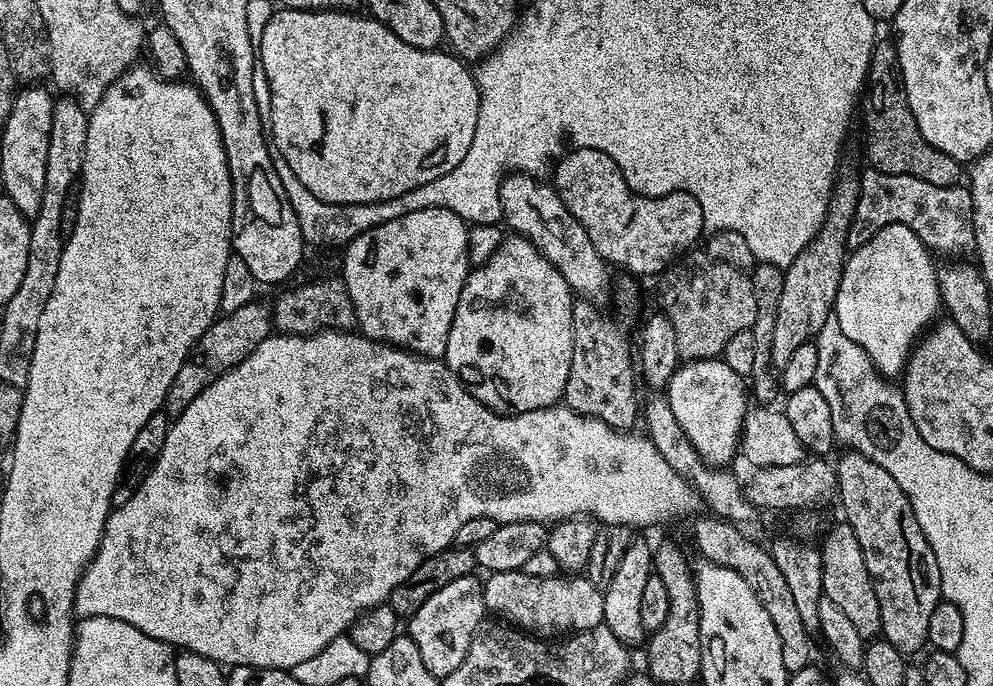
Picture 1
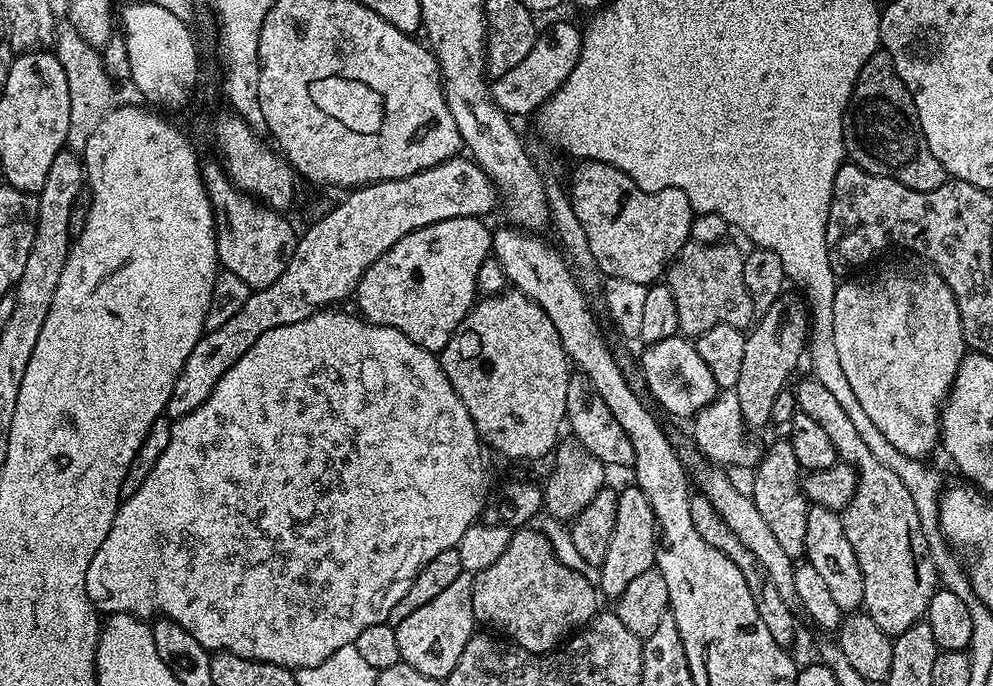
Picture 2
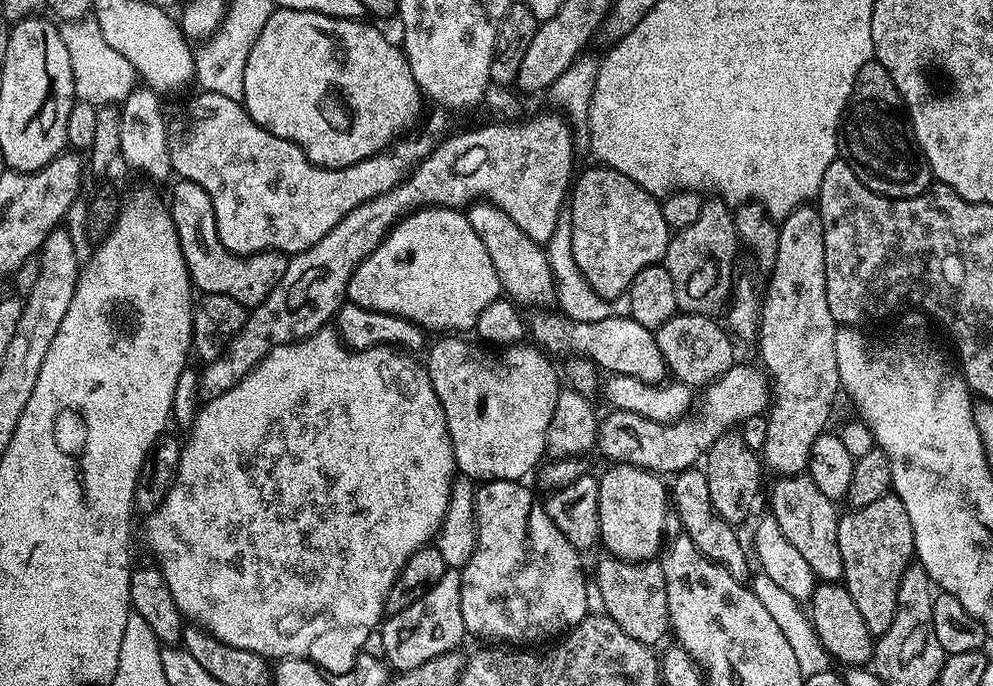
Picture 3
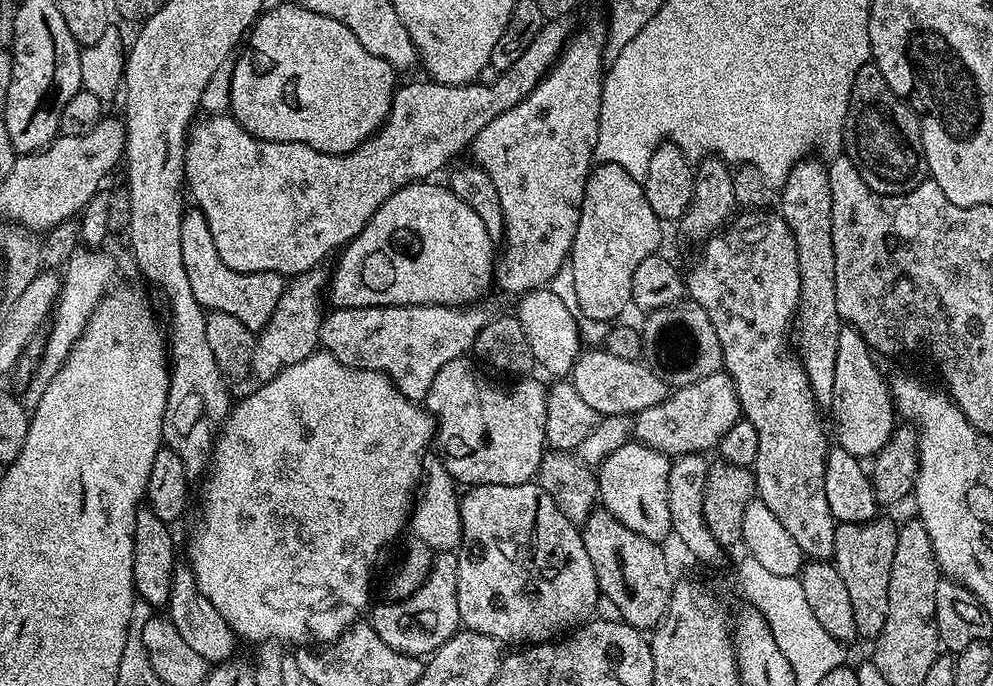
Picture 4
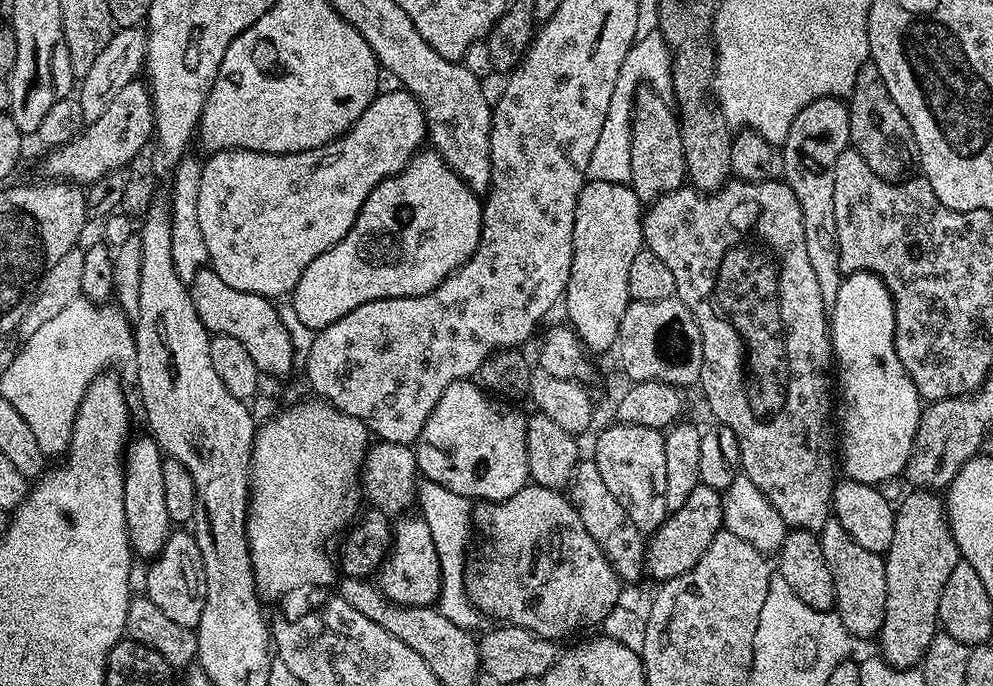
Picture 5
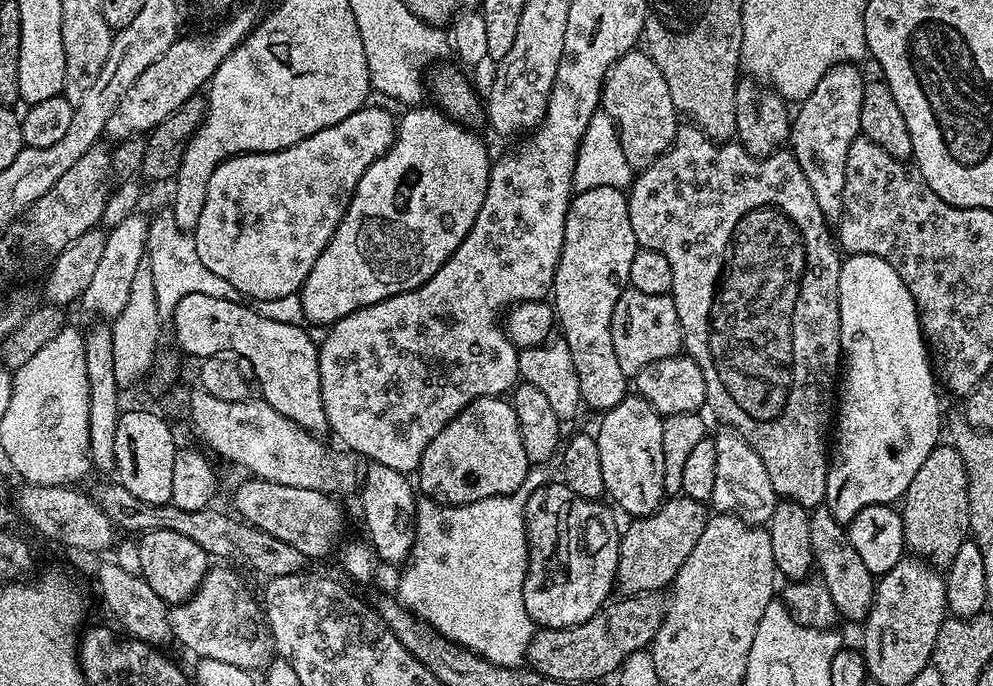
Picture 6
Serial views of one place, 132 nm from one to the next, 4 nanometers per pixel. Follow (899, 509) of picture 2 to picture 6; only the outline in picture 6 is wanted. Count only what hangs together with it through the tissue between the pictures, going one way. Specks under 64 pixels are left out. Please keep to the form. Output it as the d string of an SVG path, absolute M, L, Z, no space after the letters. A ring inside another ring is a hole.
M826 506L811 509L810 512L810 546L814 550L815 567L818 569L819 579L830 590L830 598L841 617L848 620L863 622L868 617L872 599L876 593L876 580L870 570L866 570L858 550L850 542L845 525L830 514Z

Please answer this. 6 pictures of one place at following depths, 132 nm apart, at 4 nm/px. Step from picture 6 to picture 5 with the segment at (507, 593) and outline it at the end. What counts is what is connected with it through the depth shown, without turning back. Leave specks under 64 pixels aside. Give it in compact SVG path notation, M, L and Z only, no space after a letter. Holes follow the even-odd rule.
M421 479L418 484L418 512L424 517L426 526L430 526L430 538L434 538L434 547L438 550L438 560L442 566L442 590L438 607L442 615L450 618L454 626L476 630L482 621L482 614L472 607L472 599L464 585L464 570L469 559L468 543L474 533L473 501L462 494L454 494L454 490L446 490L446 486L438 486L438 482Z

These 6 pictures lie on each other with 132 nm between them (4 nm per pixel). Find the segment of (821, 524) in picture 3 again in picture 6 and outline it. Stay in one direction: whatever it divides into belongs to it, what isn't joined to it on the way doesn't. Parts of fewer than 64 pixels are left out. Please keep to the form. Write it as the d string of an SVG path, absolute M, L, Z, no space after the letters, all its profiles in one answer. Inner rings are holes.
M684 122L677 127L676 137L671 146L649 168L639 169L635 173L626 195L628 198L628 209L630 210L630 226L634 226L634 238L637 245L642 248L649 248L650 250L658 250L658 254L664 255L666 262L670 262L670 274L674 274L674 282L672 283L670 295L674 306L678 310L678 322L684 331L683 351L691 356L694 362L698 362L698 366L702 370L702 378L706 378L707 407L709 409L712 408L713 414L724 423L721 425L727 426L731 431L741 436L754 450L754 454L758 454L758 458L762 458L762 466L766 466L766 474L770 474L770 486L774 486L774 490L780 500L793 500L809 510L821 507L825 503L826 478L828 477L828 465L830 463L830 429L834 424L834 393L838 388L838 369L842 364L842 353L840 351L840 311L838 310L838 298L840 297L838 294L838 274L840 273L840 265L842 263L842 252L838 247L837 241L834 239L833 229L832 232L828 229L830 227L828 217L822 214L822 210L818 210L818 202L814 198L814 190L810 190L810 182L806 182L806 174L802 174L802 166L798 166L798 162L792 157L791 151L781 150L779 152L772 152L769 156L751 156L739 142L717 142L711 140L695 124Z

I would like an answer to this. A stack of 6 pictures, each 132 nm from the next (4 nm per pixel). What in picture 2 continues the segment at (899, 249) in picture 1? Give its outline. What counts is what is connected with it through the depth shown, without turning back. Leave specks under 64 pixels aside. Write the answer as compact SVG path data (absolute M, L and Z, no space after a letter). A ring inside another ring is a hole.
M934 270L928 272L892 272L889 276L880 276L877 280L856 280L853 284L841 283L834 294L834 347L838 349L838 362L842 362L842 371L846 373L846 382L850 382L850 390L854 390L854 398L862 410L870 417L870 422L878 426L882 434L886 434L886 440L894 446L903 456L928 458L932 447L937 447L940 439L940 409L948 398L948 392L952 389L954 378L958 374L960 359L964 357L966 345L964 331L958 314L958 302L946 286L946 282Z

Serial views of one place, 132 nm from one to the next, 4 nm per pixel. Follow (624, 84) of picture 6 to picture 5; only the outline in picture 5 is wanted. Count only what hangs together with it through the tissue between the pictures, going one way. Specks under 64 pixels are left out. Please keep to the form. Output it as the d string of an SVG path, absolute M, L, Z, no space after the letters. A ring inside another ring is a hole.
M648 86L641 87L634 97L632 110L630 186L644 206L653 204L662 198L662 194L670 194L670 190L685 187L688 175L677 113L673 105L668 105L656 92L659 91Z

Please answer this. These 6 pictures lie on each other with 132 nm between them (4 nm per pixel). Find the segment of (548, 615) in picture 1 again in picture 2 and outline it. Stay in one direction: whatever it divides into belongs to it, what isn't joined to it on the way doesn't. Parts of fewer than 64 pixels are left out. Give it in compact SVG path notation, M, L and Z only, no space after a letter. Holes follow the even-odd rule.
M532 526L515 529L510 546L502 550L502 558L498 558L494 566L475 573L472 605L481 625L497 628L492 630L501 637L511 638L527 652L547 654L557 647L556 640L563 641L596 615L598 588L582 573L563 564L551 542L534 529Z

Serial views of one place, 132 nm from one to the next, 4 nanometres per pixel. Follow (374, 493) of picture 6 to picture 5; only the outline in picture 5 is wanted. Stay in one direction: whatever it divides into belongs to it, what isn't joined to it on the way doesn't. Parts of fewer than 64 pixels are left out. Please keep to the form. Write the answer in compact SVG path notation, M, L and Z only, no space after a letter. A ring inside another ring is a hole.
M419 514L407 516L395 521L392 547L378 572L378 587L386 599L403 608L427 608L440 599L442 566L434 538L430 538L430 526L426 526L424 517Z

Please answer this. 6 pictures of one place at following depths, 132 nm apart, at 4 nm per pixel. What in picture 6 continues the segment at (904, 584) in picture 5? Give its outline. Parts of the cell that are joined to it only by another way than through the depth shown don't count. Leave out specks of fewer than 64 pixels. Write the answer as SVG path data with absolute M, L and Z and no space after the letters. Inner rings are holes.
M951 443L937 446L922 462L914 482L902 497L904 518L904 542L907 551L937 569L947 569L948 564L958 554L958 546L969 539L968 526L968 474L962 454Z

